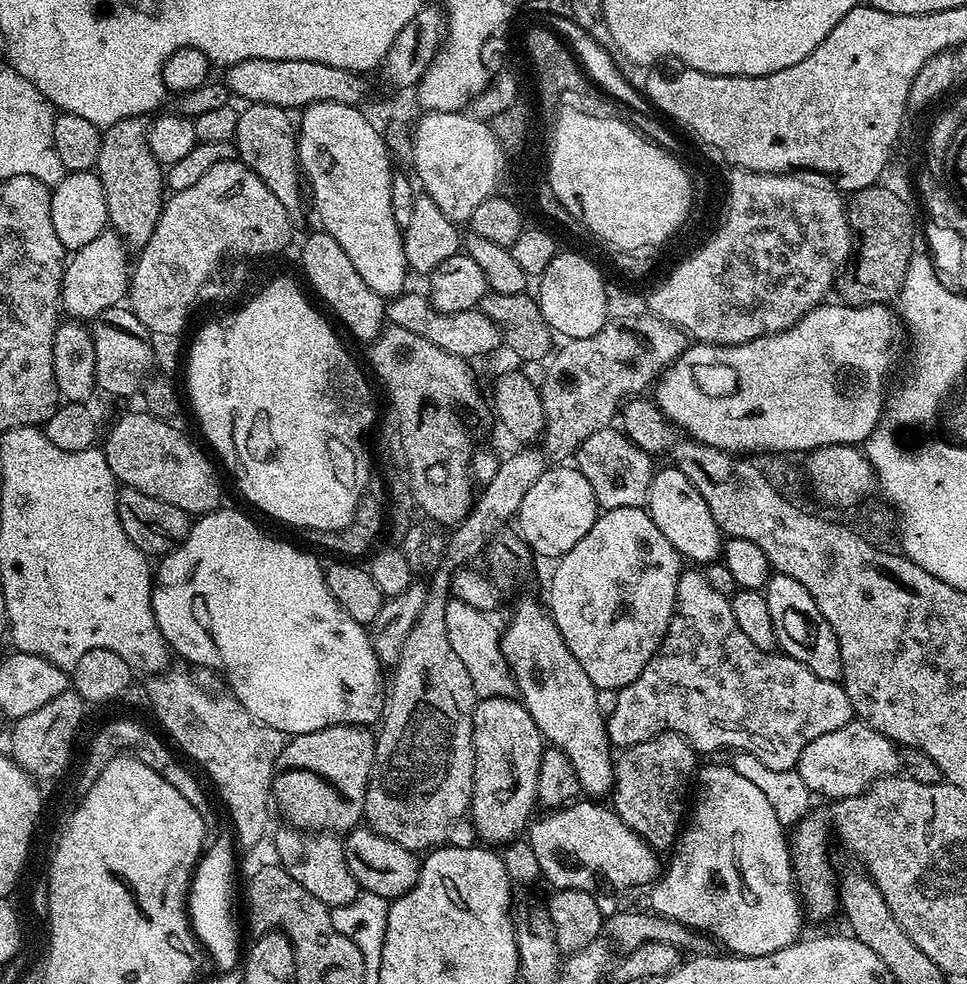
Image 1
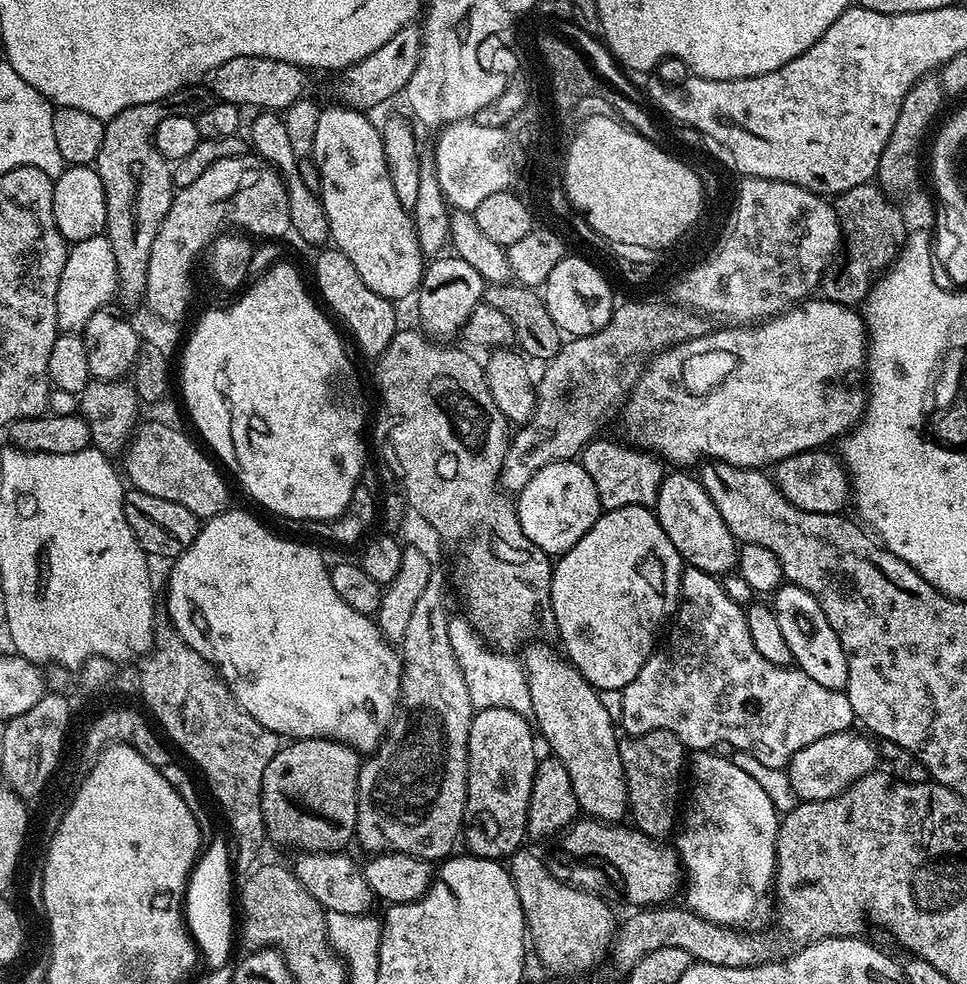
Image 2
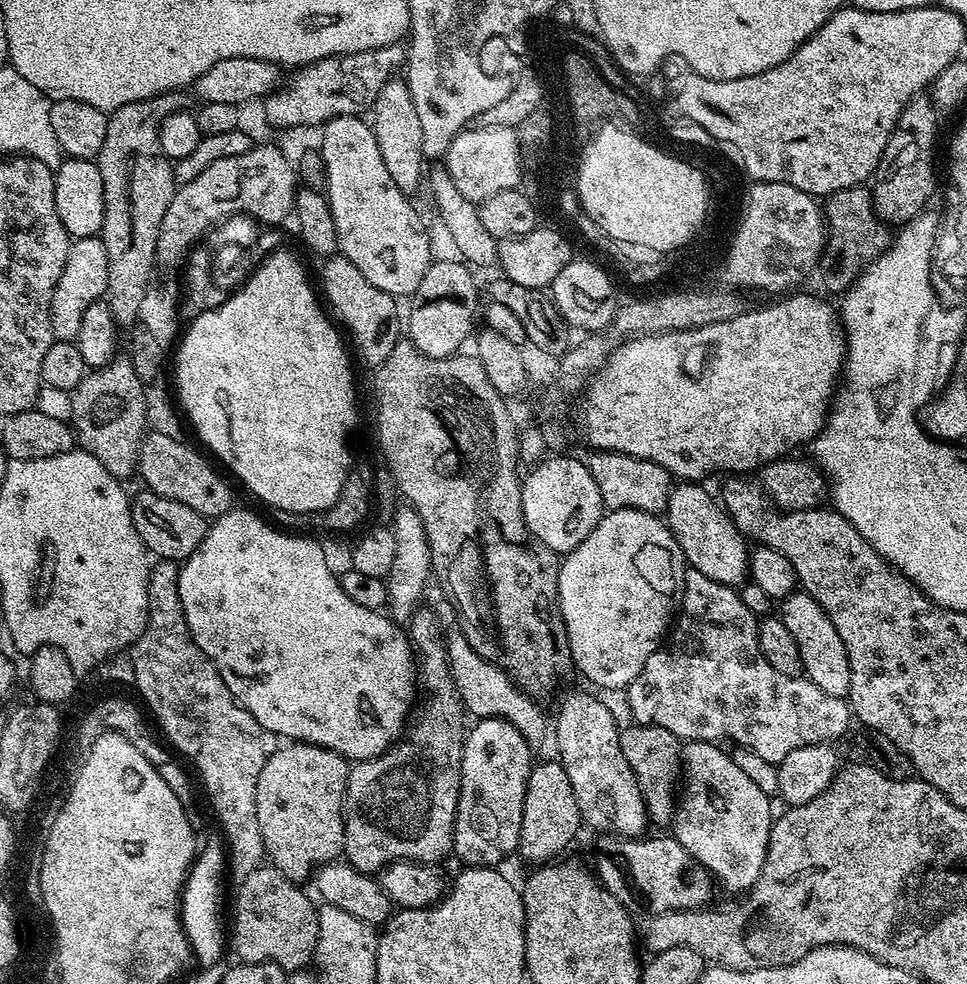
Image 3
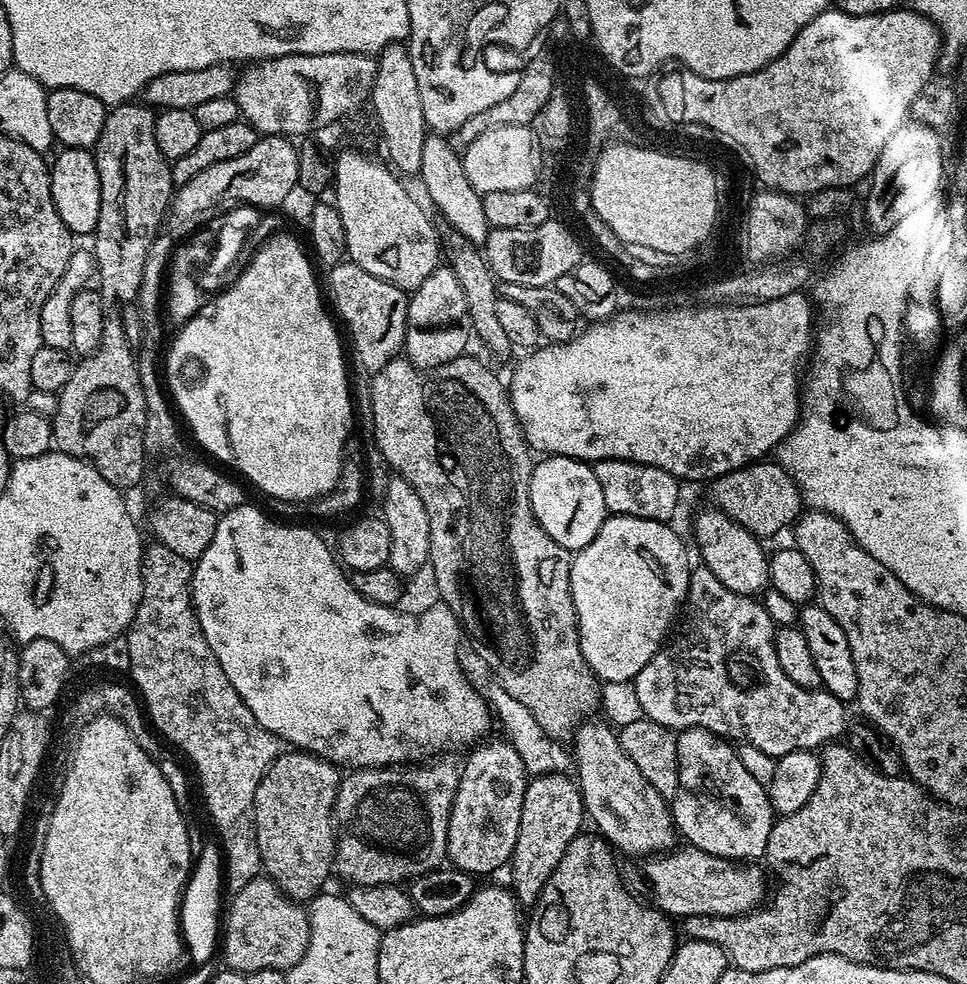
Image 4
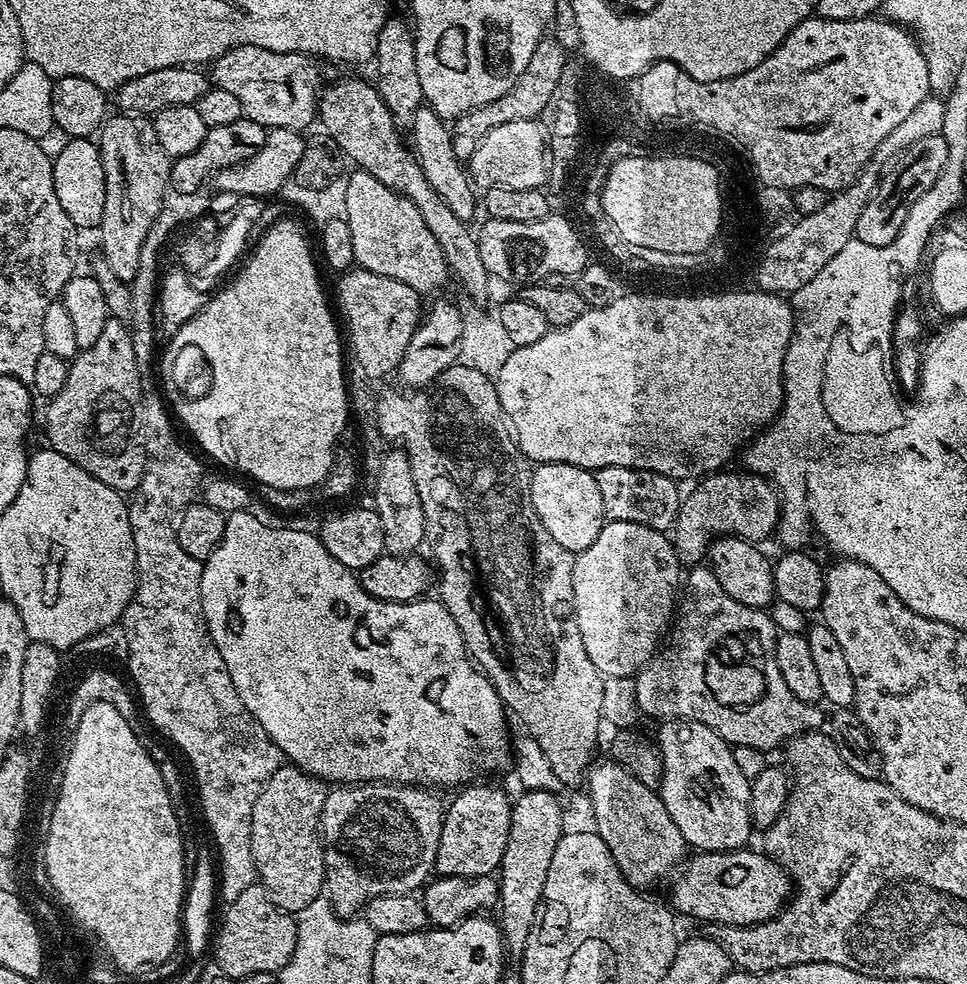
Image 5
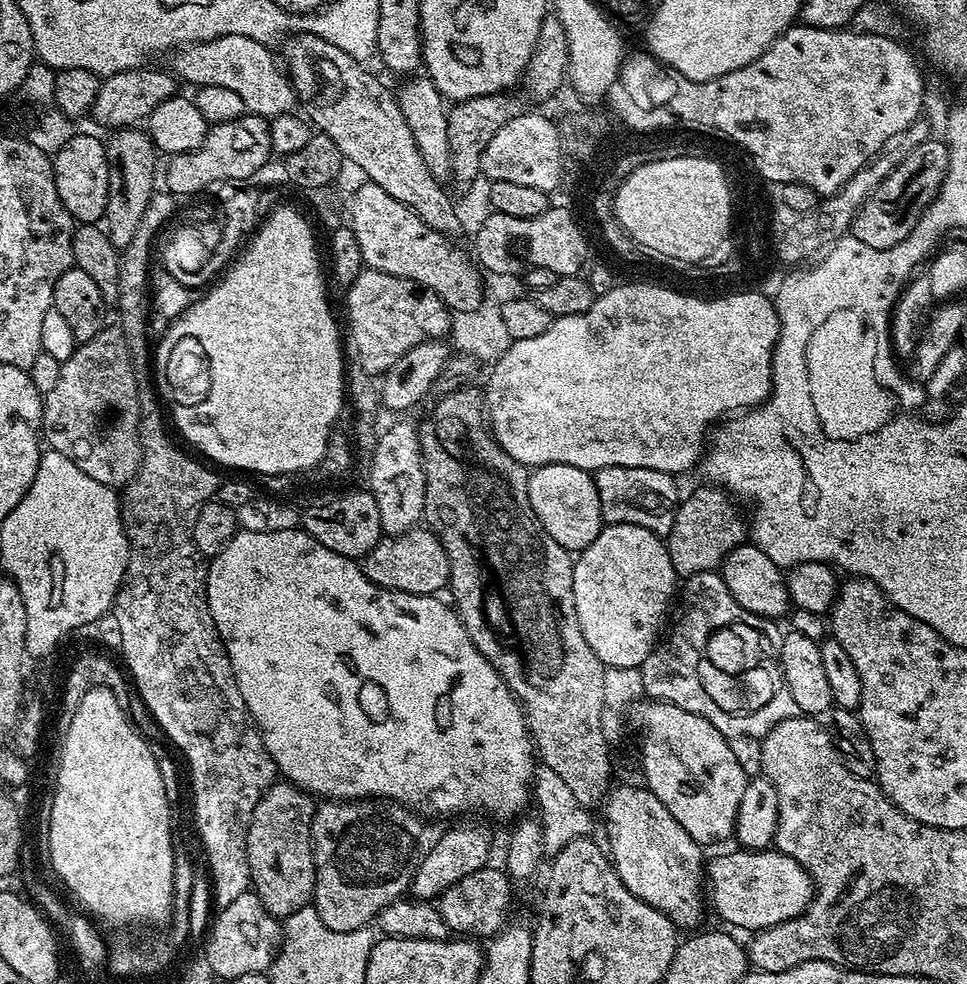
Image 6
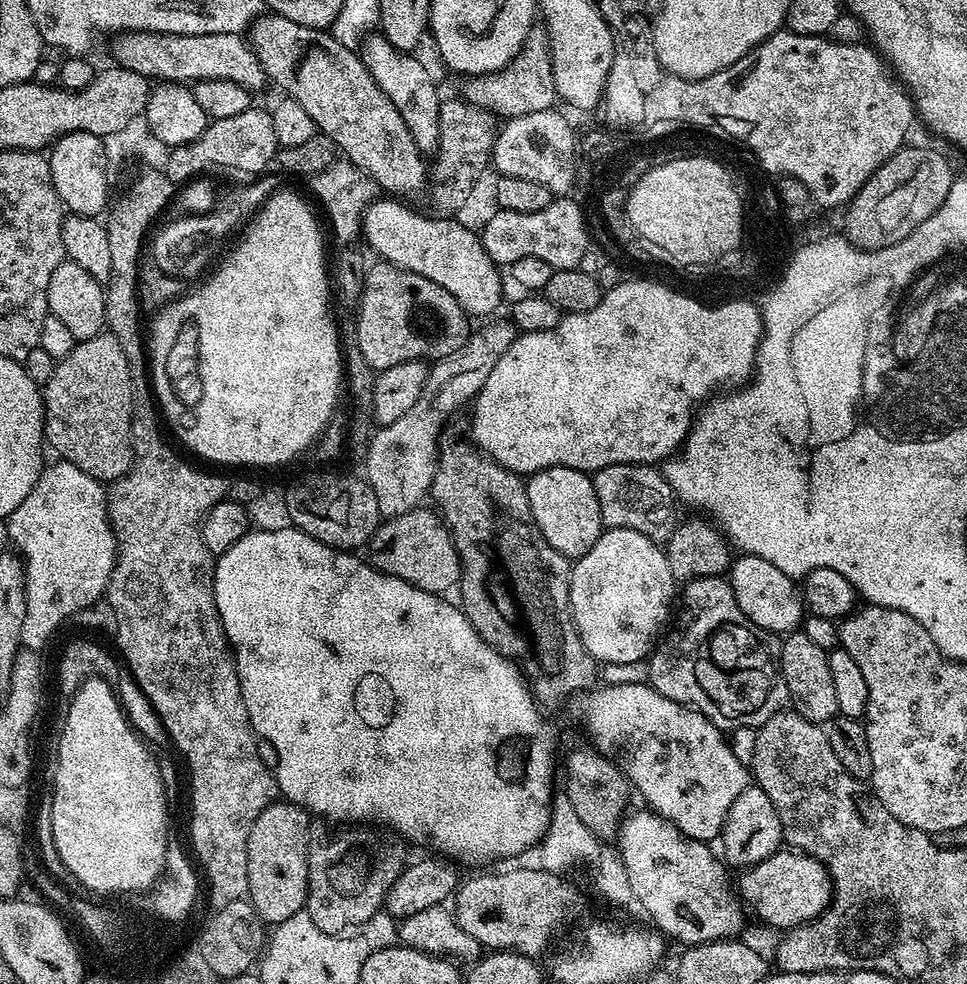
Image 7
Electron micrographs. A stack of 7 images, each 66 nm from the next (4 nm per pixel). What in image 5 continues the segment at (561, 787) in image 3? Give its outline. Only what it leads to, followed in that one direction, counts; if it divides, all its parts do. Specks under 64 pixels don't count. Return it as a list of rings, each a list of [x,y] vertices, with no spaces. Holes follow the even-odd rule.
[[[524,790],[519,793],[520,797],[515,797],[512,806],[512,821],[510,822],[510,838],[506,838],[506,854],[502,854],[502,862],[498,869],[498,883],[500,885],[500,898],[498,901],[498,923],[500,925],[500,932],[504,935],[504,946],[509,953],[514,954],[513,957],[519,958],[524,954],[524,947],[526,946],[526,938],[530,938],[530,930],[536,924],[536,918],[540,911],[540,899],[542,898],[542,886],[546,886],[546,873],[550,870],[550,858],[554,858],[554,846],[558,846],[561,836],[566,831],[564,825],[564,812],[560,809],[560,796],[554,792],[547,792],[546,790],[534,790],[533,792]]]

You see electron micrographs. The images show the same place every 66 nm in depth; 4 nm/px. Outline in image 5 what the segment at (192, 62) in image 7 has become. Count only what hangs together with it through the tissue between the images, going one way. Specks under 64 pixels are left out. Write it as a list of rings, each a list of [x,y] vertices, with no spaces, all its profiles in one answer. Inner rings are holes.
[[[240,44],[212,61],[210,80],[215,87],[238,98],[247,119],[267,129],[281,128],[300,132],[314,120],[314,105],[318,100],[316,68],[312,63],[313,57],[302,52],[275,52],[262,50],[260,46]]]

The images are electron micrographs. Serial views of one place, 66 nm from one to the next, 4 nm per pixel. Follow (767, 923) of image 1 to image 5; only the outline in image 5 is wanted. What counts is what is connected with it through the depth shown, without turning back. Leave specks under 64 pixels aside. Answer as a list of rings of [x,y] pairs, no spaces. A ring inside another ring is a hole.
[[[668,718],[663,721],[660,733],[654,736],[654,743],[660,749],[662,758],[662,774],[658,791],[660,800],[666,806],[670,818],[674,818],[674,826],[682,830],[685,845],[701,852],[735,852],[749,843],[754,825],[750,814],[751,783],[738,770],[738,762],[734,762],[732,748],[717,732],[710,730],[702,722],[693,720],[677,720]]]

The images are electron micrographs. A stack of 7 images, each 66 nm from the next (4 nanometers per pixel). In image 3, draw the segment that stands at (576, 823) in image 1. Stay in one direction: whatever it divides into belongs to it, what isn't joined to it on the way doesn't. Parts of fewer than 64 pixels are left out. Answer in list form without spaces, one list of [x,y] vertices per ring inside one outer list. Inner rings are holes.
[[[611,834],[605,835],[604,840],[596,848],[596,868],[595,875],[600,884],[611,885],[613,889],[619,890],[624,880],[628,880],[628,888],[632,891],[632,896],[640,900],[640,904],[645,908],[645,913],[657,916],[670,910],[690,910],[691,908],[708,908],[712,900],[712,888],[714,889],[714,877],[712,873],[701,868],[686,849],[682,842],[676,840],[675,835],[652,836],[645,835],[643,838],[621,838]]]

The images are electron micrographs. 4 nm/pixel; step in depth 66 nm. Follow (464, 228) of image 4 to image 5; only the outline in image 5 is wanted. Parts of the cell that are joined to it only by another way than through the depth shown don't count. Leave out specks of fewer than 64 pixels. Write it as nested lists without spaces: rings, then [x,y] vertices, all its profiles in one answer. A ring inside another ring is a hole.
[[[421,106],[414,114],[410,125],[412,131],[412,140],[410,147],[415,155],[418,166],[422,166],[422,174],[426,174],[426,182],[438,190],[438,198],[454,210],[454,214],[462,221],[471,221],[471,216],[478,212],[478,196],[472,193],[474,189],[473,181],[470,179],[470,173],[454,154],[454,142],[449,125],[440,117],[440,115],[427,106]]]

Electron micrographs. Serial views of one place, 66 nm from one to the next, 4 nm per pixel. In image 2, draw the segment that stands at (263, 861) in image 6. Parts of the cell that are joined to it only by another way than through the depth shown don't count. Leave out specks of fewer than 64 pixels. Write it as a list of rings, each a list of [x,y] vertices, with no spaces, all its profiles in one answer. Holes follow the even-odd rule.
[[[339,740],[285,743],[262,774],[262,818],[267,839],[306,852],[338,852],[353,843],[361,753]]]

